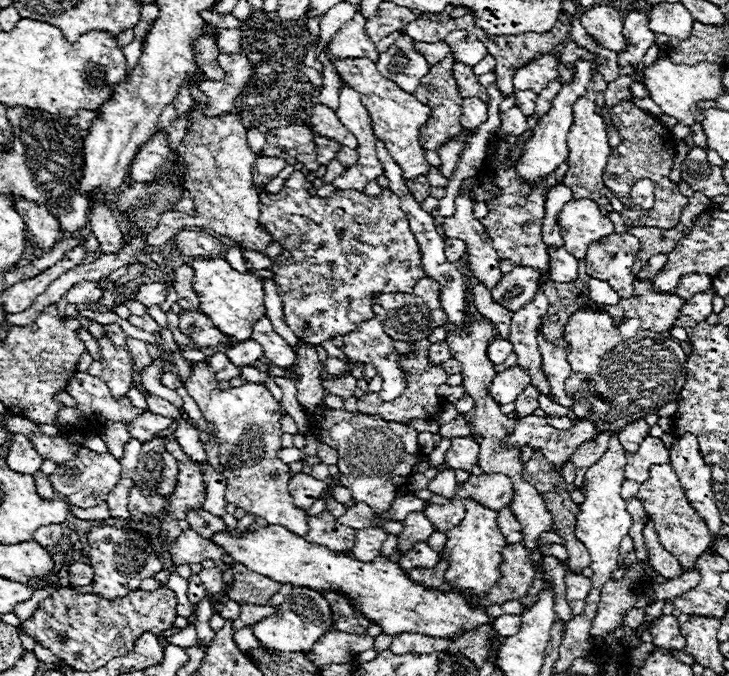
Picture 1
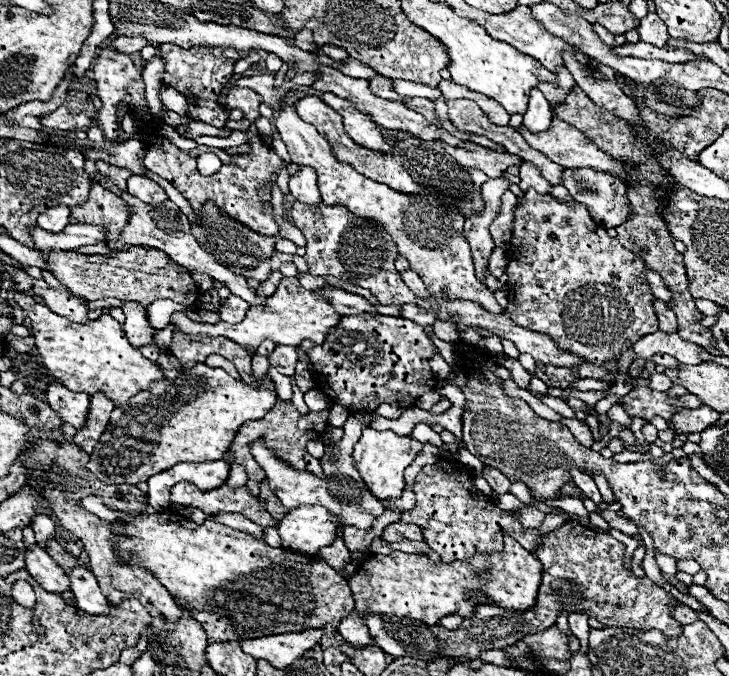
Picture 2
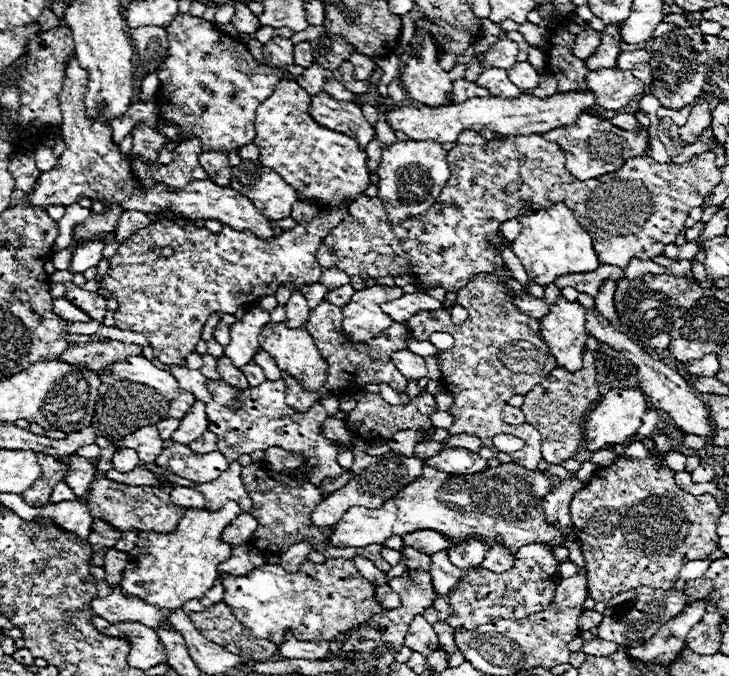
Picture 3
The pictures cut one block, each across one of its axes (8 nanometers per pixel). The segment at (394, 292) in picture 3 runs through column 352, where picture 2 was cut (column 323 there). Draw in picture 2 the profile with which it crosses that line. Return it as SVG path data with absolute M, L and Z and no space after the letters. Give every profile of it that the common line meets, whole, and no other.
M282 278L282 282L276 288L276 294L270 298L270 306L252 306L248 310L246 318L238 324L228 324L228 322L200 324L200 322L192 322L182 312L172 314L172 324L176 326L176 330L182 330L186 334L224 336L240 346L250 346L252 350L256 350L258 344L266 338L276 344L286 344L286 346L298 346L302 340L312 340L316 344L322 344L328 330L334 328L334 324L338 324L340 318L342 318L342 314L338 314L332 308L328 296L304 290L300 286L298 278Z

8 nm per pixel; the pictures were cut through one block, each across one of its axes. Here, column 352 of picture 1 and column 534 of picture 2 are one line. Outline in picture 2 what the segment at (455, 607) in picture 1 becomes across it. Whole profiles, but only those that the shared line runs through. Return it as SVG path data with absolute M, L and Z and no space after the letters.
M504 536L504 550L478 554L470 560L458 560L454 564L434 562L426 556L392 552L392 554L372 554L366 562L360 564L358 572L348 580L356 610L350 618L344 618L338 626L338 632L350 642L354 648L362 648L372 644L366 624L362 616L366 612L376 614L394 614L394 616L410 616L414 620L422 620L430 626L438 624L444 616L458 614L468 618L474 614L478 600L474 594L482 594L490 600L492 606L508 608L508 610L528 610L536 604L536 594L540 586L542 564L540 560L524 550L512 536Z

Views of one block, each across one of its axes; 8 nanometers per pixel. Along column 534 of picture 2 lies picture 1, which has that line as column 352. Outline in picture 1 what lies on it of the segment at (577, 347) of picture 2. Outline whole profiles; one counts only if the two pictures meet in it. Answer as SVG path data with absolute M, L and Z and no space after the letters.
M294 172L282 192L270 196L270 194L263 192L261 194L261 212L260 224L270 232L272 240L278 242L288 254L280 254L278 258L272 260L272 266L268 270L272 270L274 274L274 282L280 286L278 292L280 292L280 298L282 298L282 312L284 312L284 322L292 328L292 332L296 332L296 336L308 344L322 344L324 340L332 340L336 336L346 336L348 332L352 332L360 322L364 320L370 320L374 314L372 314L372 302L378 294L382 292L404 292L404 294L412 294L416 282L420 278L424 278L424 270L422 270L422 262L420 262L420 246L408 226L408 220L404 216L404 212L400 210L400 200L396 200L396 194L392 194L388 188L382 188L382 192L378 196L366 196L362 192L332 192L328 198L318 198L318 196L310 196L306 190L304 190L304 182L307 182L302 172Z

